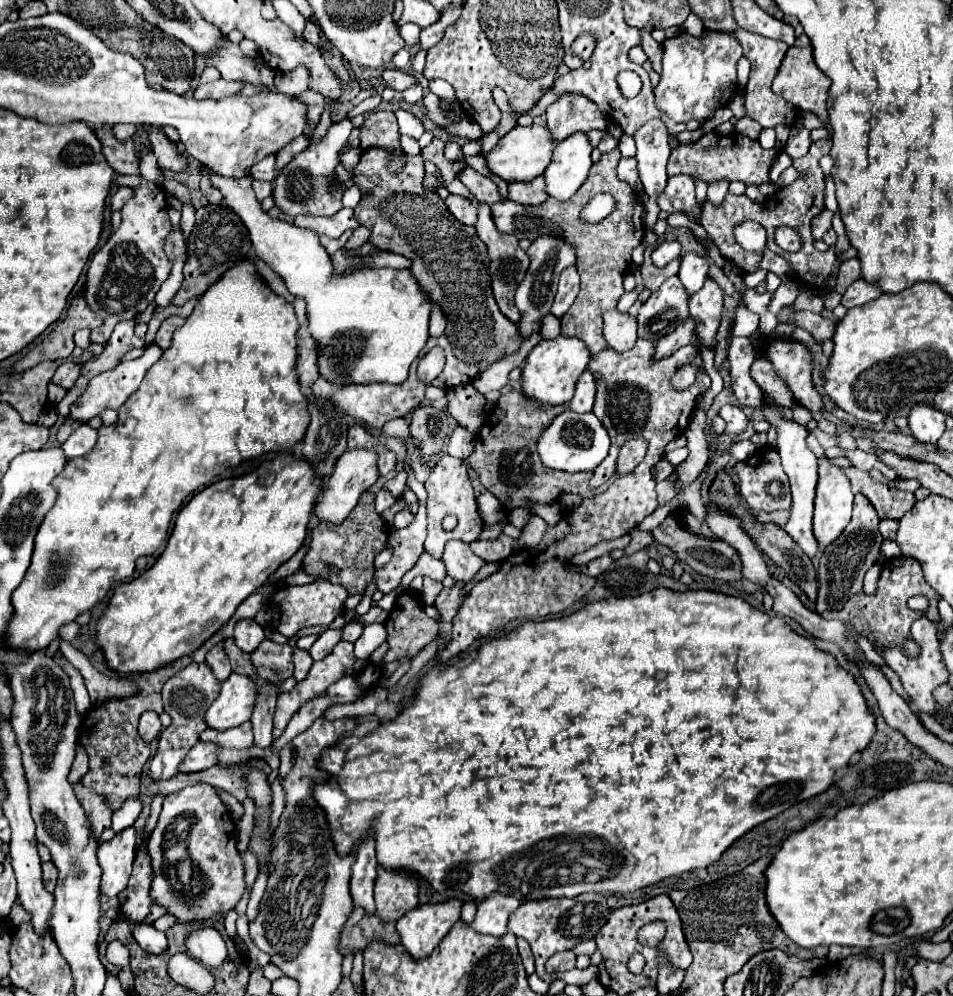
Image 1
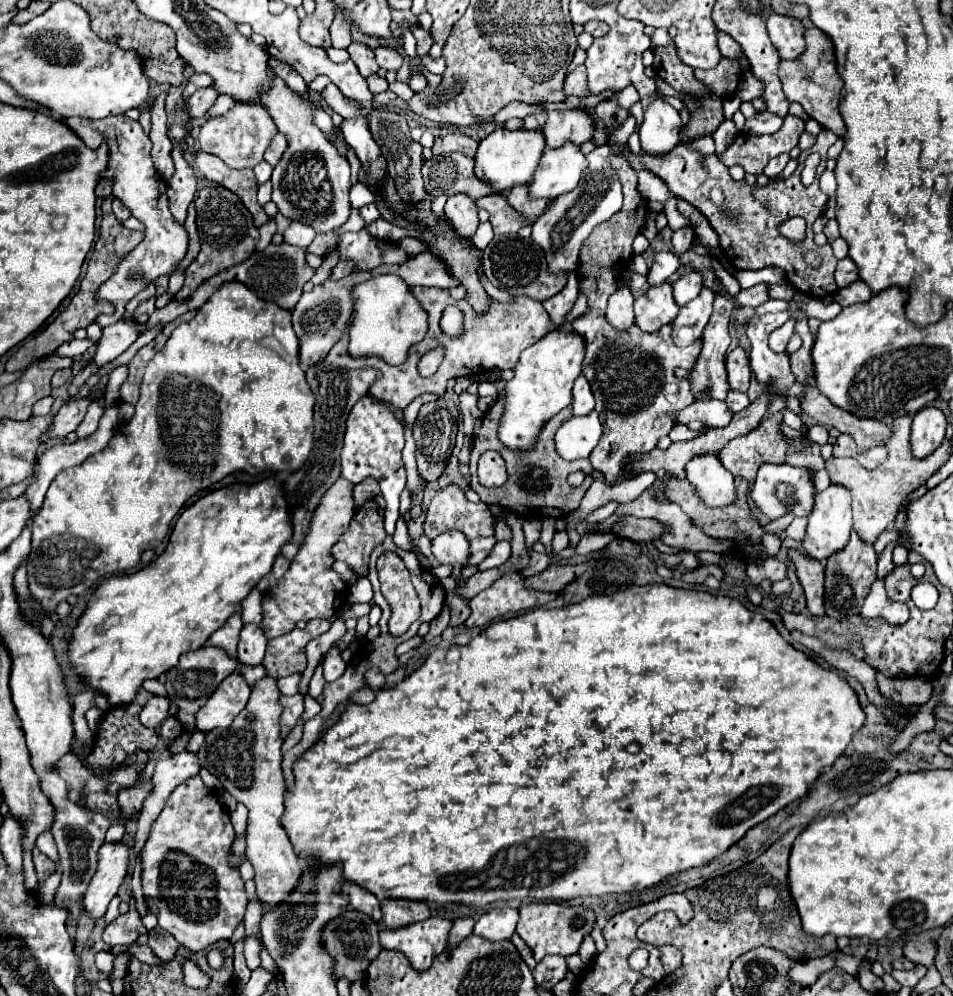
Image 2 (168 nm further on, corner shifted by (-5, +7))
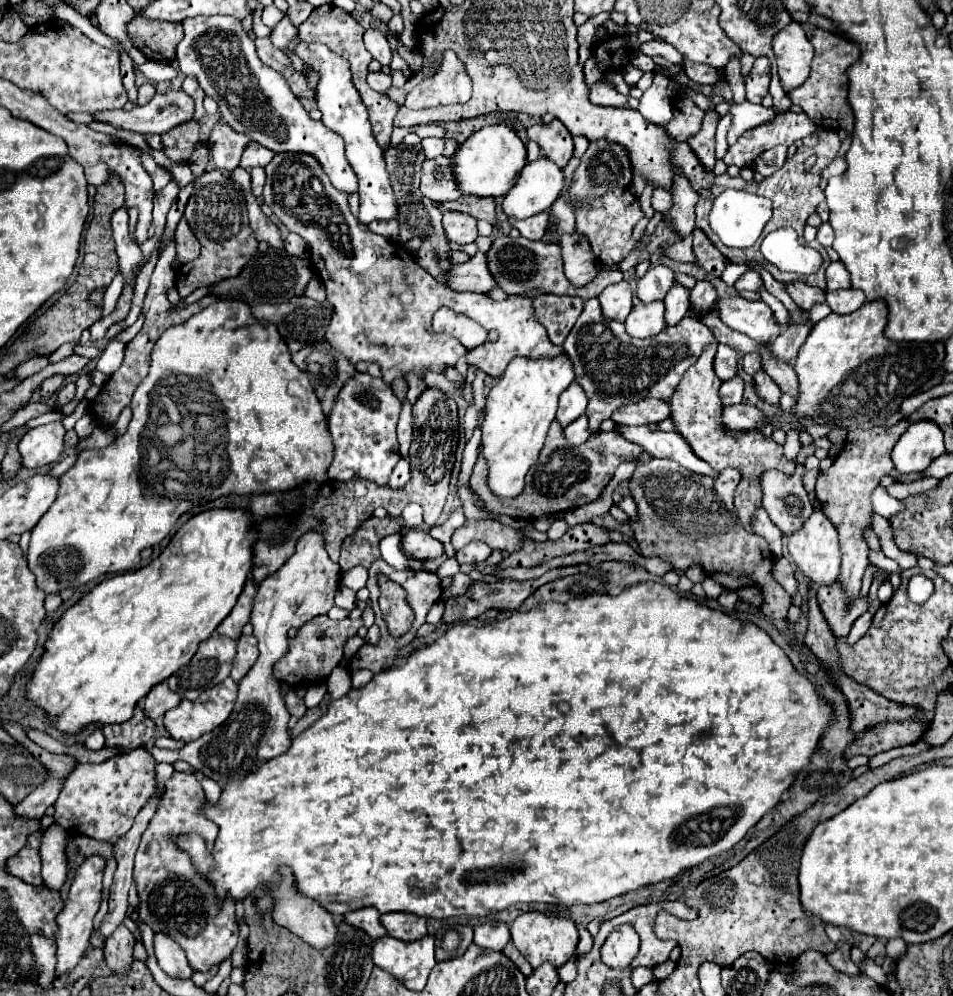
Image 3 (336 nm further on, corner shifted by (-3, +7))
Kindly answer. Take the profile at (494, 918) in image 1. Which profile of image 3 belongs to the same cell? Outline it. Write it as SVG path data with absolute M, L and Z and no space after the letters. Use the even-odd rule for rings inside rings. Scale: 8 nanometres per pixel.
M482 923L474 929L474 943L482 949L502 951L510 941L510 931L504 923Z

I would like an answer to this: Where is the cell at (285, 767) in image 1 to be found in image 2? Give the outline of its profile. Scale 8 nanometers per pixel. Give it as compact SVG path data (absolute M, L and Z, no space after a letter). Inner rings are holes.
M306 695L304 697L304 713L302 713L302 717L300 717L300 721L308 721L308 719L312 719L312 717L316 717L318 713L320 713L320 703L314 699L314 697L310 697L310 695Z

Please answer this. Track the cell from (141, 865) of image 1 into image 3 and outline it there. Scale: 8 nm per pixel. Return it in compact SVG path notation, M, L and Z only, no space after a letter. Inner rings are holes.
M120 925L104 943L104 961L114 975L126 975L134 961L134 935Z

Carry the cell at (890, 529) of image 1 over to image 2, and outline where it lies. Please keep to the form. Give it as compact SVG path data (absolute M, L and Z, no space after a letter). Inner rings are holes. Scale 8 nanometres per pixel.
M890 525L888 529L884 529L882 533L880 533L880 537L876 539L876 543L874 543L874 549L876 549L876 553L880 553L890 541L894 541L898 537L898 529L894 527L894 525Z

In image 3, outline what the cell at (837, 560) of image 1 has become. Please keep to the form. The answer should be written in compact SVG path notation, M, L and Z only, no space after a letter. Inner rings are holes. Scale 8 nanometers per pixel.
M838 583L818 589L816 597L818 597L818 607L822 609L822 615L830 625L834 637L838 641L846 641L852 623L866 611L868 599L846 601L842 587Z

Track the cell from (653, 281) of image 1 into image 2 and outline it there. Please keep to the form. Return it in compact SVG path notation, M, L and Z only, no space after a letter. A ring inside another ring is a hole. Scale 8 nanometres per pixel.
M690 229L674 231L674 235L672 235L672 245L674 245L674 253L676 253L676 255L684 255L684 253L692 247L692 231L690 231Z

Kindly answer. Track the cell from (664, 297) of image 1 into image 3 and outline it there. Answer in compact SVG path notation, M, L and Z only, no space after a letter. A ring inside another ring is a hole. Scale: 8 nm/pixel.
M656 301L650 305L636 303L630 311L630 315L626 317L626 323L624 323L626 333L636 339L646 339L646 337L658 335L666 327L666 321L662 321L662 309L664 309L662 301Z

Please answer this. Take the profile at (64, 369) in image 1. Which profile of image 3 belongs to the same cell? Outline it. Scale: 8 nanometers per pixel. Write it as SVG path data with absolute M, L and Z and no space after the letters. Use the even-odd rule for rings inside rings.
M54 375L54 377L46 379L46 381L42 383L42 387L40 387L40 395L42 395L42 397L50 397L50 395L54 395L54 393L62 387L62 381L64 381L62 375Z

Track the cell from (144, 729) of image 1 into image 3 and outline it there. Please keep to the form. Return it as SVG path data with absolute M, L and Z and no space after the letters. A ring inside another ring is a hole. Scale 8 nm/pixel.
M158 683L158 685L152 687L152 691L144 699L144 713L150 719L158 719L166 711L174 709L180 703L180 699L182 697L178 693L174 693L174 691L170 691L166 683Z

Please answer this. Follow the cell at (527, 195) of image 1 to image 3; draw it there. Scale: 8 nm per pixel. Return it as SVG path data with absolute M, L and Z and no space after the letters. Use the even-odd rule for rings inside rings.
M536 213L534 217L528 217L526 221L510 221L510 225L516 227L522 237L530 241L540 241L540 237L548 229L548 213Z

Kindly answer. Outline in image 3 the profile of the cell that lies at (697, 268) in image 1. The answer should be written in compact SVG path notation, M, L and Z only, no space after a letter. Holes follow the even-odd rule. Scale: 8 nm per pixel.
M674 283L670 293L664 299L666 311L664 311L664 319L666 325L678 325L682 321L682 317L690 311L690 301L688 301L688 289L680 283Z

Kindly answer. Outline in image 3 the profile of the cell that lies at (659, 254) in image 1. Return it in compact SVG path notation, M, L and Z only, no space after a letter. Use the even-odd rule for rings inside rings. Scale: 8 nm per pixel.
M654 265L646 271L646 275L638 281L636 297L642 303L662 301L668 289L674 285L674 273L666 265Z

